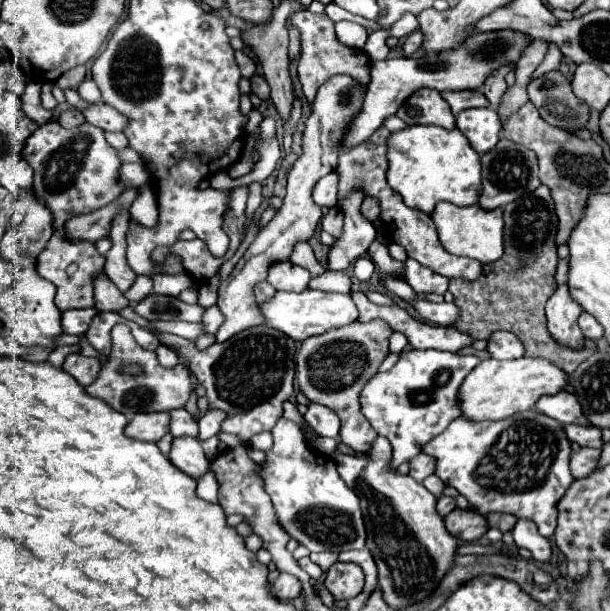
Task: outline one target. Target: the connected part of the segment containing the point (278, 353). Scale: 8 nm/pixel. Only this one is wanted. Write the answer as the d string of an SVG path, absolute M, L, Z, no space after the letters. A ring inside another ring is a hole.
M254 326L248 328L236 336L232 336L230 340L222 342L222 344L212 344L210 348L206 348L204 352L196 350L192 340L174 336L174 334L160 334L158 340L164 346L174 348L182 358L186 358L190 362L192 372L196 374L198 382L206 388L206 398L208 398L208 408L210 410L222 410L226 412L226 420L222 422L222 432L234 432L242 438L242 444L248 446L250 438L258 432L264 430L272 430L274 424L278 422L278 418L282 416L282 404L292 396L294 392L294 352L296 352L296 344L294 340L290 340L290 336L286 336L284 332L278 332L270 326Z

